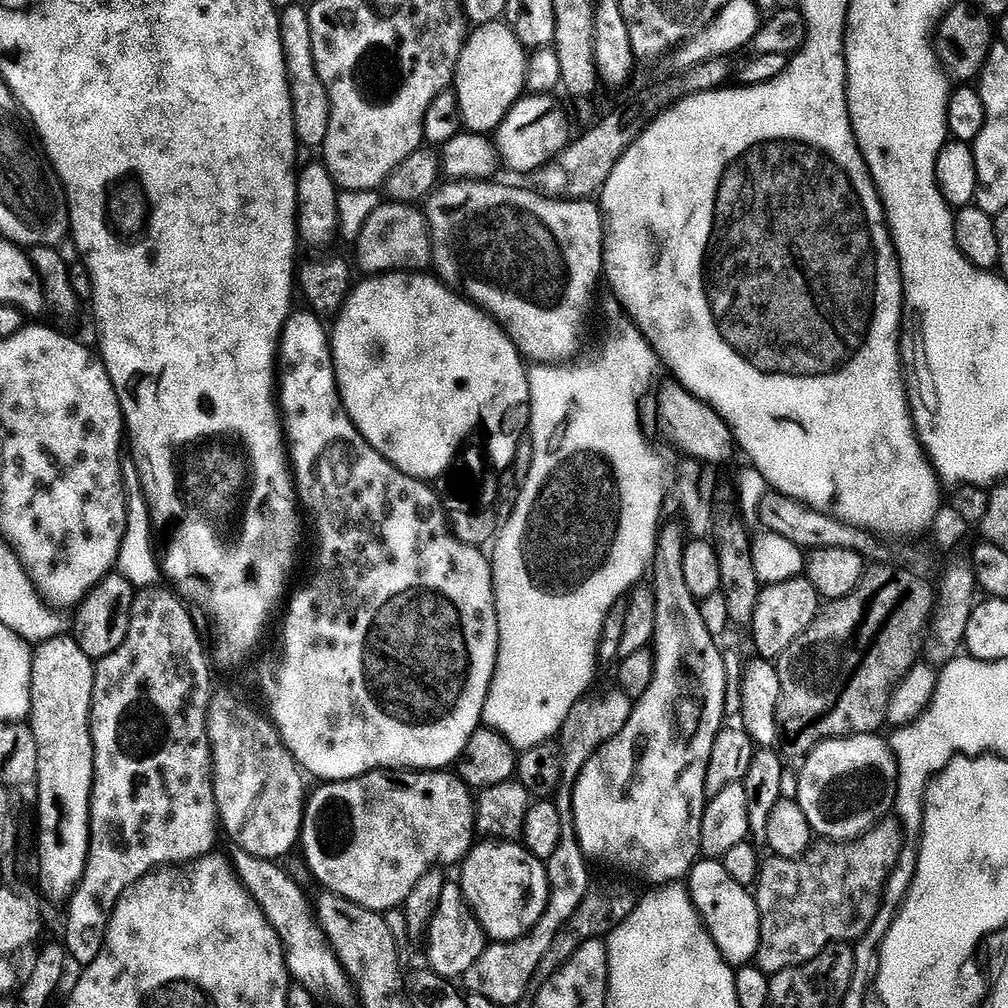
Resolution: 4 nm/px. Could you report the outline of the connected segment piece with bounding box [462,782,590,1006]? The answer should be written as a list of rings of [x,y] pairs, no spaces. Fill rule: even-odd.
[[[568,782],[561,783],[558,789],[558,805],[560,809],[560,841],[556,844],[554,854],[546,861],[548,869],[548,905],[542,914],[542,918],[538,918],[538,922],[524,936],[518,937],[517,940],[507,942],[492,942],[484,949],[484,953],[478,958],[478,962],[474,962],[474,966],[470,966],[470,970],[464,973],[463,983],[468,983],[467,991],[478,995],[485,995],[491,1002],[496,1002],[501,1006],[507,1004],[516,1004],[520,999],[527,997],[527,986],[530,980],[534,978],[538,964],[542,962],[542,958],[546,955],[546,950],[554,943],[554,938],[563,928],[574,918],[575,911],[588,896],[590,885],[588,885],[588,867],[589,861],[586,859],[584,852],[580,849],[580,840],[576,836],[576,819],[572,813],[572,790],[573,785]]]

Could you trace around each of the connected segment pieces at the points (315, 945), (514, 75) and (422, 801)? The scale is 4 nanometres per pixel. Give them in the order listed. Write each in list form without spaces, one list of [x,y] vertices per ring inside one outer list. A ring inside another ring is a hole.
[[[239,850],[233,851],[230,856],[230,863],[238,876],[244,872],[240,879],[248,893],[256,899],[260,909],[272,929],[280,935],[280,941],[286,946],[286,955],[288,957],[288,970],[291,972],[320,972],[320,984],[324,988],[332,988],[336,996],[340,996],[337,1005],[348,1006],[354,997],[352,982],[344,972],[344,967],[338,962],[338,958],[328,947],[328,941],[324,939],[324,931],[320,929],[313,909],[310,907],[310,900],[304,897],[304,892],[283,872],[281,866],[275,860],[263,860],[257,856],[251,856],[248,852]]]
[[[499,20],[477,25],[472,31],[474,32],[467,35],[464,48],[460,52],[456,71],[453,73],[452,88],[457,101],[459,119],[462,118],[464,122],[463,127],[477,135],[487,135],[496,130],[507,111],[525,93],[524,78],[528,52],[505,21]]]
[[[398,770],[370,771],[370,780],[366,784],[366,792],[370,794],[364,802],[356,796],[360,794],[358,776],[346,780],[346,786],[336,782],[337,801],[348,800],[354,810],[368,812],[368,818],[356,818],[356,844],[349,842],[348,856],[344,860],[332,860],[332,868],[324,872],[324,880],[332,876],[332,884],[336,884],[335,895],[346,898],[363,908],[369,908],[381,914],[387,914],[401,907],[400,903],[420,884],[420,879],[428,872],[428,867],[439,856],[447,854],[451,848],[456,848],[457,857],[468,855],[473,847],[476,830],[476,800],[473,789],[466,785],[459,775],[451,776],[448,772],[440,770]]]

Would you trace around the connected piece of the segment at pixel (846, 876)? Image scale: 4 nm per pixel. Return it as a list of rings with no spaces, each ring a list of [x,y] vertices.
[[[896,818],[883,820],[880,824],[876,824],[864,836],[858,837],[856,840],[846,840],[843,842],[816,842],[809,848],[805,856],[801,856],[798,860],[787,860],[781,856],[772,854],[760,865],[760,872],[756,878],[754,885],[754,895],[756,897],[756,905],[760,911],[760,941],[758,942],[758,950],[756,951],[755,966],[764,973],[771,974],[781,972],[787,968],[798,966],[802,962],[810,962],[810,958],[814,958],[826,946],[831,944],[843,944],[845,942],[856,942],[856,939],[867,930],[872,924],[872,919],[876,916],[876,911],[880,908],[880,895],[884,892],[884,883],[888,880],[888,875],[892,872],[892,867],[900,858],[900,850],[902,848],[902,832],[900,824]]]

